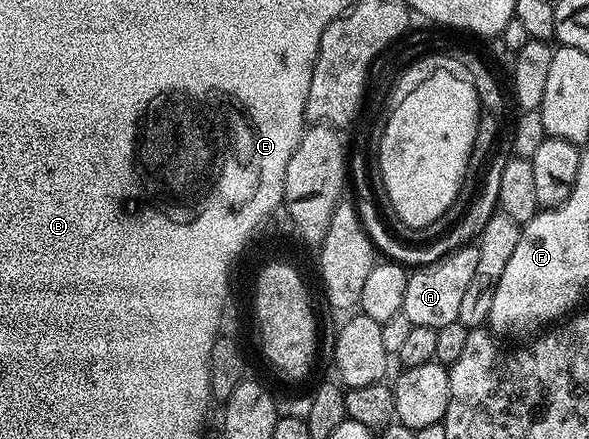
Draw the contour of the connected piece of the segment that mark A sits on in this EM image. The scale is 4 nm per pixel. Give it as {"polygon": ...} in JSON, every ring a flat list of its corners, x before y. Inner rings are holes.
{"polygon":[[464,245,450,251,436,263,418,266,406,281,406,292,403,296,401,310,407,317,407,321,411,321,415,327,427,325,436,328,457,321,459,305,463,302,463,293,466,291,467,285,471,285,471,277,475,277,475,265,479,265,479,249,475,245]]}

